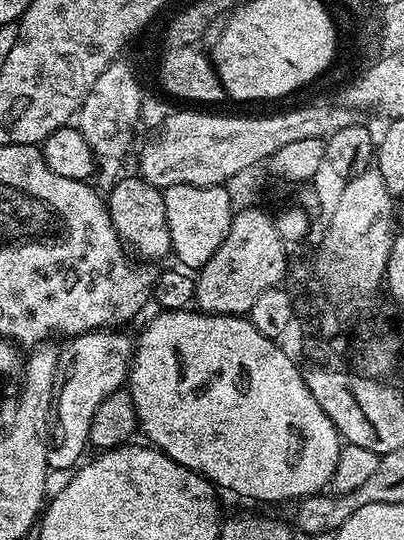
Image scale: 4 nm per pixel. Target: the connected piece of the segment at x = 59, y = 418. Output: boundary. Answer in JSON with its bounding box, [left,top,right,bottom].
[49,328,135,468]

